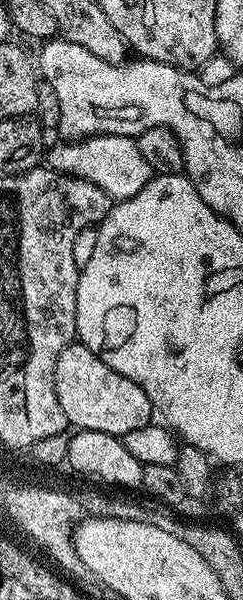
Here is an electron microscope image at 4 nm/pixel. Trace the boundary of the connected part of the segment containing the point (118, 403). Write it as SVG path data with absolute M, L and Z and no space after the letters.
M73 342L61 350L55 371L57 402L65 410L65 418L72 429L88 432L97 430L101 434L122 437L129 430L141 430L141 426L152 423L153 409L145 390L137 382L129 382L125 374L117 374L93 350L84 344Z

